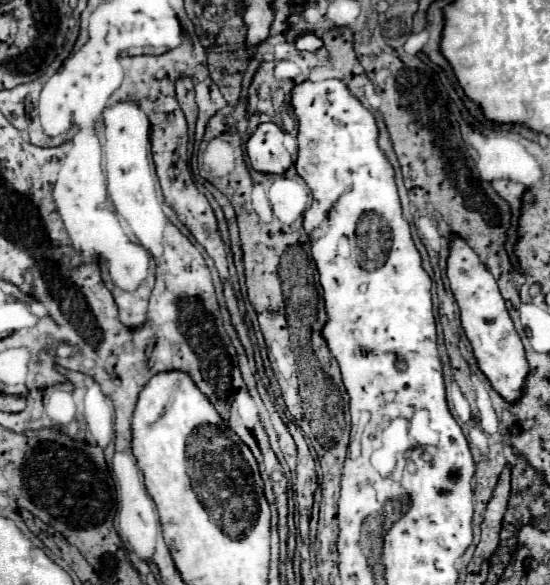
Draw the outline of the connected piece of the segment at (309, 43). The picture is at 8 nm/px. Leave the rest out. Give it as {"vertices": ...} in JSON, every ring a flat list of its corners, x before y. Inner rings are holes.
{"vertices":[[310,32,310,34,300,36,300,40,296,42,296,46,298,46,300,50,318,50,318,48,322,46,322,40,316,38,316,36]]}

